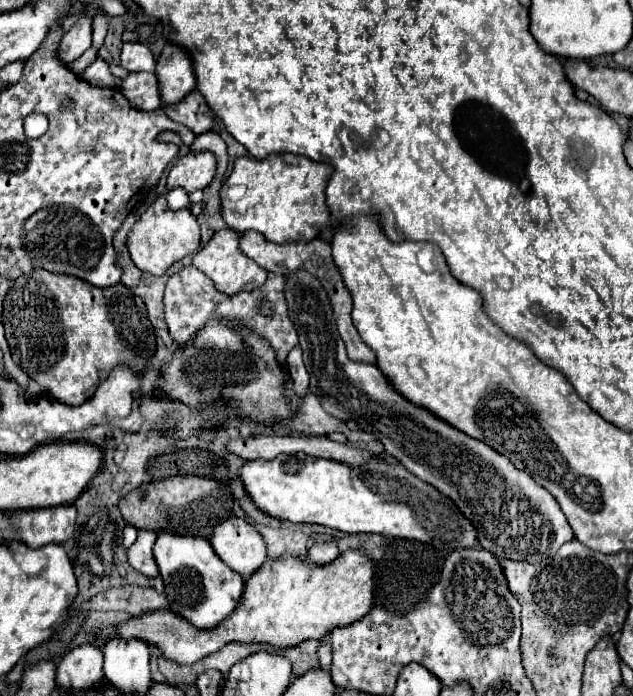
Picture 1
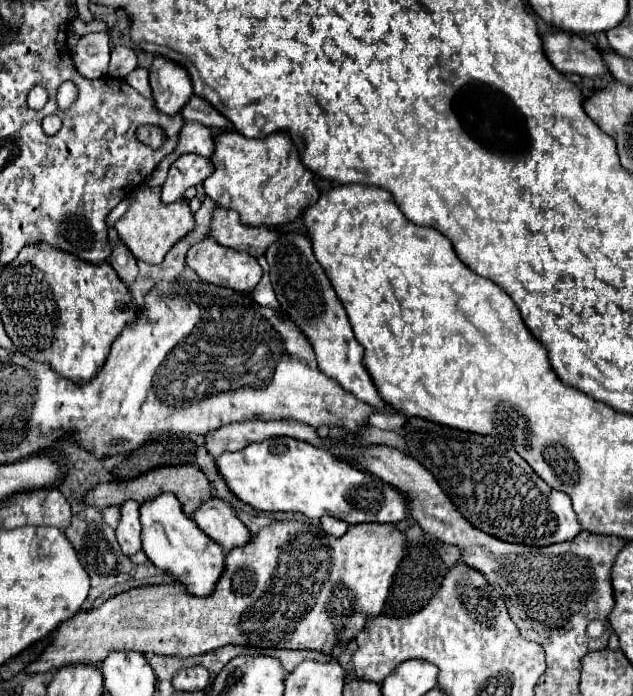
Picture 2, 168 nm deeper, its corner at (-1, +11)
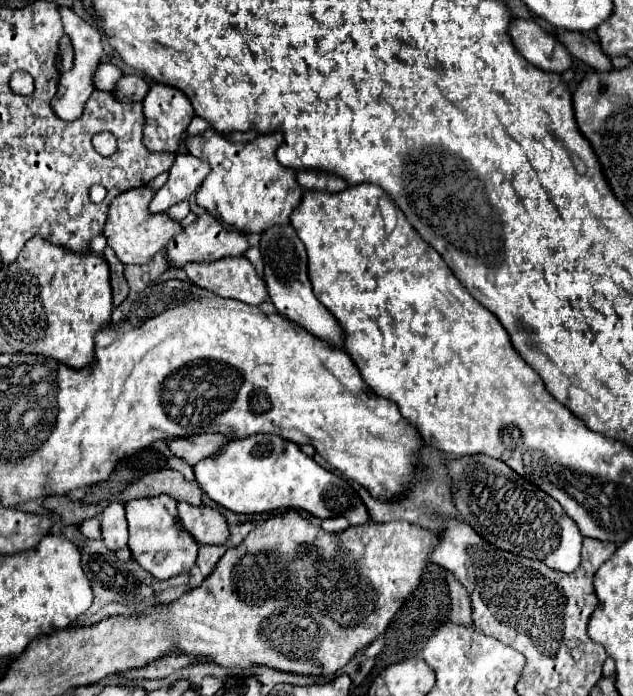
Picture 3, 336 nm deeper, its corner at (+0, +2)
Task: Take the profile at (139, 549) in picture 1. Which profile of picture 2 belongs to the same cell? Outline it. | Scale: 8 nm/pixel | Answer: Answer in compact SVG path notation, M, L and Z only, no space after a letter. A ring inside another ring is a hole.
M124 502L120 506L122 510L122 518L120 524L116 528L116 538L120 542L120 548L126 556L134 556L142 550L140 544L140 532L142 532L142 524L140 524L140 506L136 506L136 502Z

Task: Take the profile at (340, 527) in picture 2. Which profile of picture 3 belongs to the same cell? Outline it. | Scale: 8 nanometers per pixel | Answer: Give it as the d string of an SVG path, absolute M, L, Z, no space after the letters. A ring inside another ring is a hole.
M331 517L331 519L325 519L325 521L321 523L321 527L323 527L325 531L329 531L329 533L339 533L339 531L347 529L349 525L347 525L347 519L345 519L345 517Z

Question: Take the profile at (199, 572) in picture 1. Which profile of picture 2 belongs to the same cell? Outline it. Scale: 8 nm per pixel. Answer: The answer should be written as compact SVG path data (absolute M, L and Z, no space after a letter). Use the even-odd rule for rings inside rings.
M160 494L154 500L140 506L142 520L142 548L150 562L162 570L166 570L174 582L182 584L188 594L194 596L210 596L224 574L224 550L212 542L194 520L190 520L182 512L182 504L172 494Z

